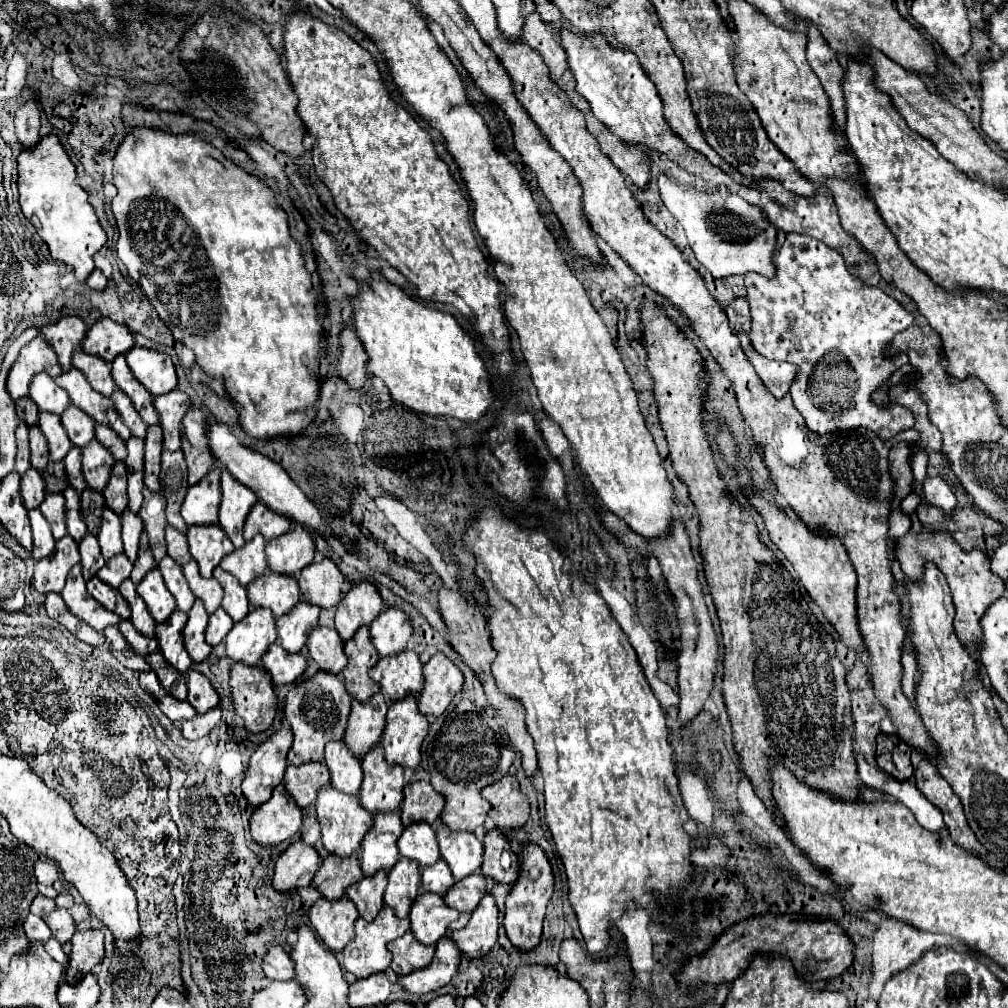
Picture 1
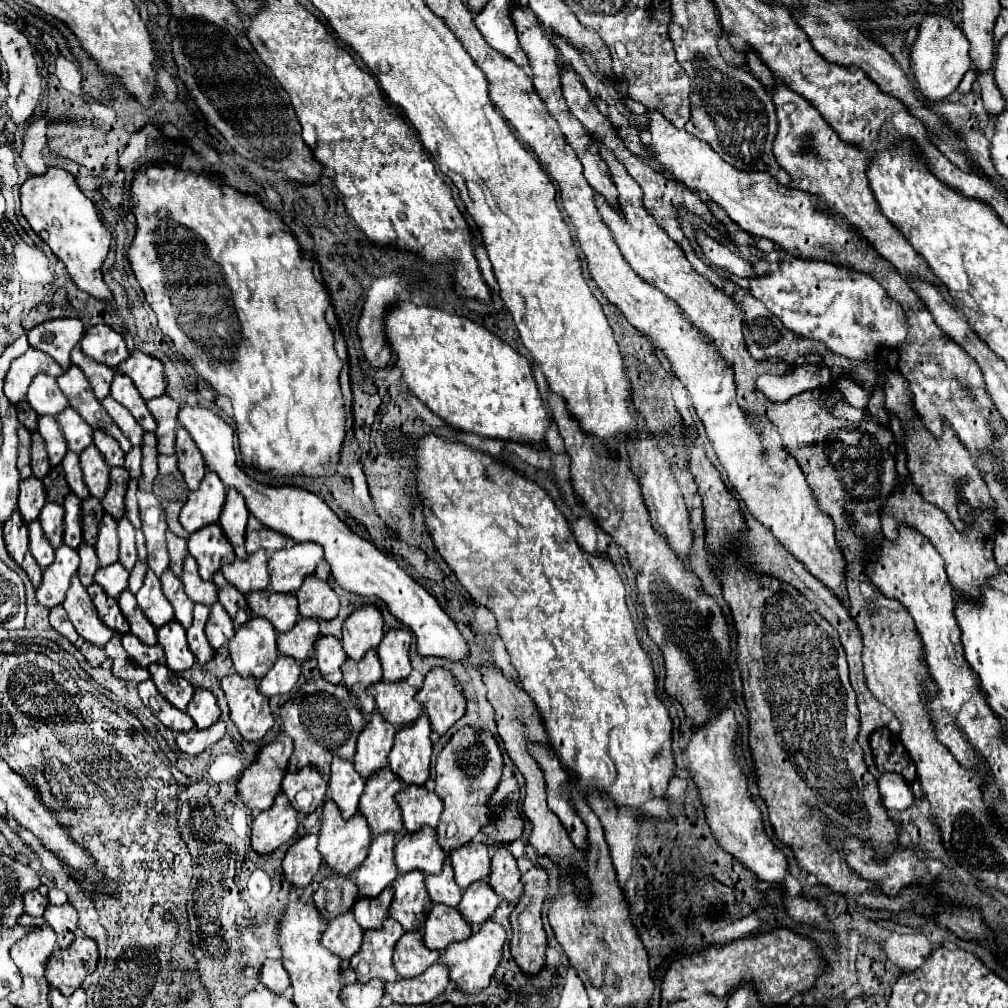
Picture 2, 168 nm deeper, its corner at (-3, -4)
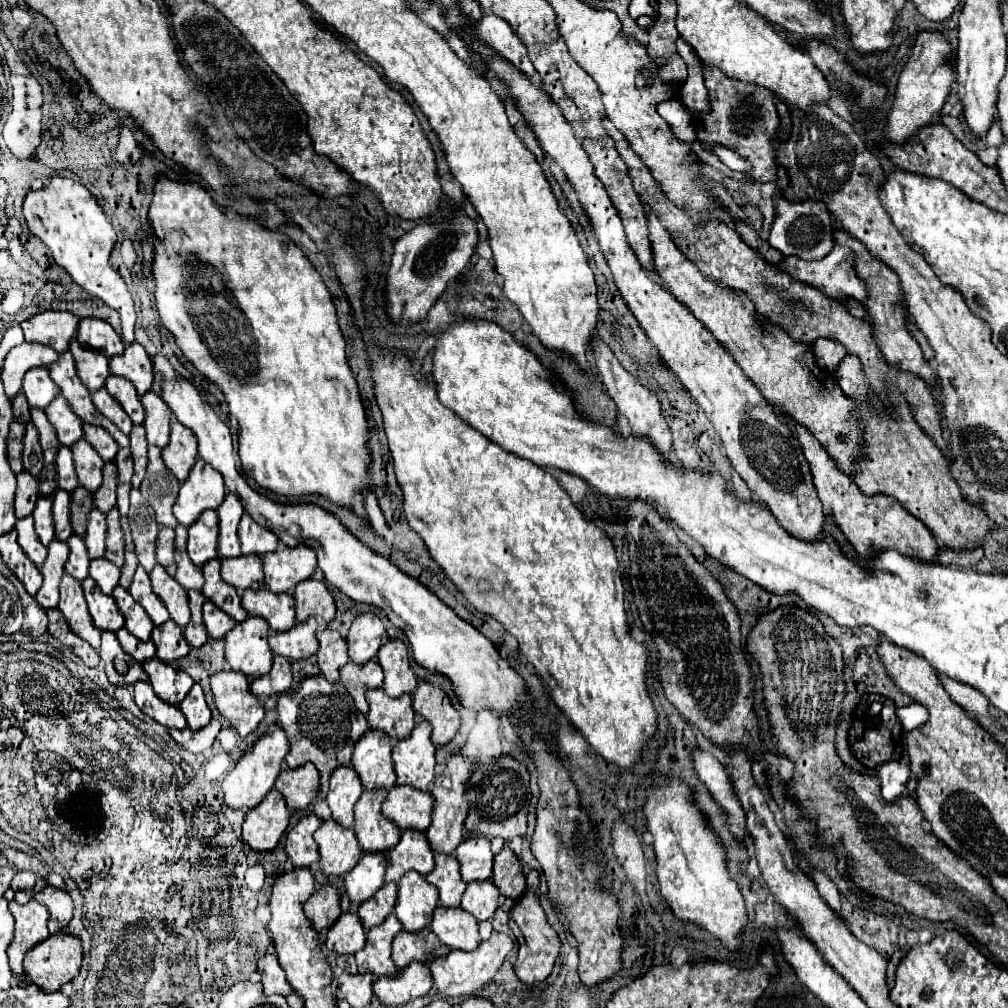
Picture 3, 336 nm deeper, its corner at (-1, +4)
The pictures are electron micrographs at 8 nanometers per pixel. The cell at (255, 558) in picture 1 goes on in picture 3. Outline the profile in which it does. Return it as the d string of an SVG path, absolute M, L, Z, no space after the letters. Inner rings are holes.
M249 553L233 559L221 559L221 577L237 591L263 587L263 561L261 555Z

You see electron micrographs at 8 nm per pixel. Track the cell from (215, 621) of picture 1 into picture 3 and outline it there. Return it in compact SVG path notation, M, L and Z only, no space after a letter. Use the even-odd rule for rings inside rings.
M205 601L203 621L211 639L221 639L227 631L231 631L231 627L235 627L235 619L227 617L227 613L223 613L213 601Z

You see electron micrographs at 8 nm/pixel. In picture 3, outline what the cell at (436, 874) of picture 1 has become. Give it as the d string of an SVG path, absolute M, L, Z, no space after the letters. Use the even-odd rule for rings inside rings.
M437 853L435 869L427 875L427 881L439 889L439 901L447 907L459 907L461 895L465 891L465 883L459 877L459 863L453 855Z

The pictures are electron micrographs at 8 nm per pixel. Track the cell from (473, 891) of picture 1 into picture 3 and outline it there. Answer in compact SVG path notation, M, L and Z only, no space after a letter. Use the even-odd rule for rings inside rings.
M491 879L487 881L471 881L461 899L461 909L471 913L477 921L487 921L493 917L499 907L499 889Z

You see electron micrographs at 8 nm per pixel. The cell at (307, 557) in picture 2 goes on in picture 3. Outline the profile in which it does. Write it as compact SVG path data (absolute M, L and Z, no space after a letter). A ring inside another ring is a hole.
M299 545L295 549L285 547L263 555L265 585L275 593L291 593L299 581L305 581L317 569L315 549Z

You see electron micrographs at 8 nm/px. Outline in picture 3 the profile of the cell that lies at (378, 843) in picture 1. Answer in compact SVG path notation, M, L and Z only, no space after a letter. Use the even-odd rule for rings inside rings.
M387 851L365 853L361 861L345 875L345 889L349 899L359 905L365 899L371 899L377 889L383 887L387 869Z

